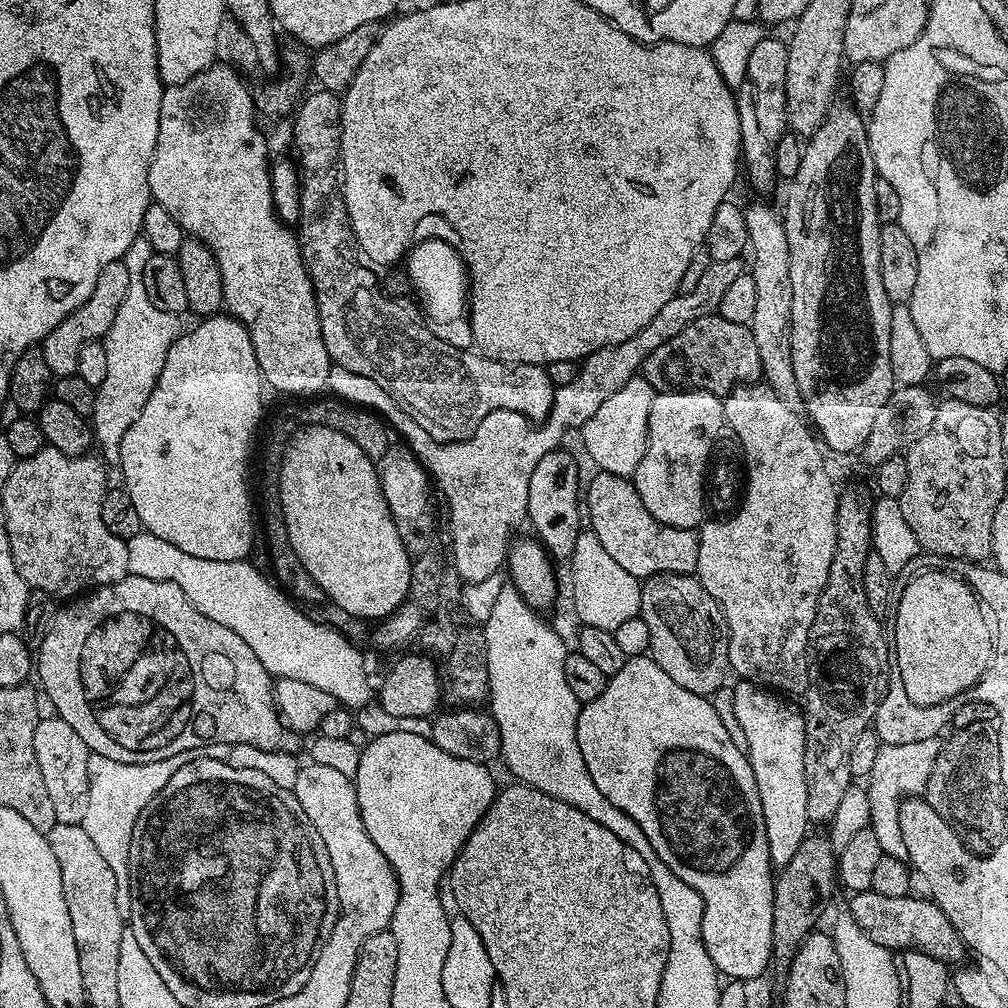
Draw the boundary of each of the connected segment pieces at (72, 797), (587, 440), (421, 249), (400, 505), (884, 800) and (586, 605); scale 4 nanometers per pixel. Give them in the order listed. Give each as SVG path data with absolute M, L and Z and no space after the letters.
M42 719L34 732L34 752L38 759L46 790L49 791L50 802L53 803L57 823L83 825L89 798L89 758L91 752L86 742L64 719Z
M636 374L579 429L578 436L584 439L584 448L588 451L589 458L597 464L595 467L599 471L629 478L636 473L638 462L642 462L642 454L646 454L653 395L650 382L643 375Z
M425 237L417 241L405 259L405 266L410 282L427 314L425 317L431 323L450 324L458 319L463 319L470 296L468 273L464 260L447 239L443 237L427 239Z
M399 432L392 435L392 444L384 448L384 454L370 462L378 474L378 482L382 486L382 494L386 498L386 506L394 518L394 526L398 526L407 541L412 553L421 553L421 549L429 542L430 530L438 524L438 517L432 513L432 500L428 497L428 476L424 473L425 465L412 453L412 448Z
M937 737L922 738L922 742L911 742L906 745L890 745L881 743L878 758L874 761L874 770L866 778L868 797L870 798L870 814L875 837L881 846L882 856L907 857L906 841L902 838L902 825L898 822L900 803L909 798L921 795L930 778L930 770L934 770L934 758L938 758L941 741Z
M581 530L574 544L572 567L572 604L583 627L598 626L598 630L615 632L624 622L639 617L642 594L641 581L614 562L614 557L598 542L598 534Z

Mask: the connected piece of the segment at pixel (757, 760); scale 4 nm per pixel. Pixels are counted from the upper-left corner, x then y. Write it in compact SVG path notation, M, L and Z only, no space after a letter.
M739 679L732 688L734 714L738 726L746 736L746 755L754 770L759 801L763 816L770 816L766 802L776 800L806 806L806 783L804 781L805 720L801 709L796 709L785 697L758 687L748 680Z

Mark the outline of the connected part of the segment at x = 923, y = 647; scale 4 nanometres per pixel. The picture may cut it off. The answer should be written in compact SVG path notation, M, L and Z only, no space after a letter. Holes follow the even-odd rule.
M951 571L920 572L904 589L899 589L898 599L894 604L896 621L890 628L890 644L894 649L894 668L900 671L899 687L918 706L934 706L938 702L946 702L955 696L963 697L964 691L975 689L976 683L988 671L992 662L994 647L994 628L986 615L985 605L976 591L968 585L967 579L951 576ZM964 624L980 624L980 636L964 636L968 628Z

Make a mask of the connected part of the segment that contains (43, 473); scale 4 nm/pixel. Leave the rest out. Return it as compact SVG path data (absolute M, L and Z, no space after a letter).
M45 446L36 454L17 459L2 489L4 496L3 524L10 542L10 554L18 574L29 589L45 592L48 596L76 598L103 584L118 582L128 571L127 540L115 537L102 520L104 495L110 489L105 461L99 455L67 456L62 450Z

